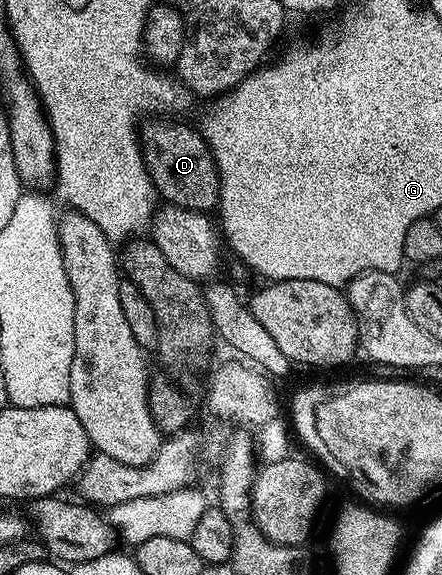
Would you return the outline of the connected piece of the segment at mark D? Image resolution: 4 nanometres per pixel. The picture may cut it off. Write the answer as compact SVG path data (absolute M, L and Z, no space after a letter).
M151 119L140 130L143 160L154 183L154 191L167 204L203 214L213 213L218 206L218 172L206 140L195 127L192 129L168 120L171 119Z

